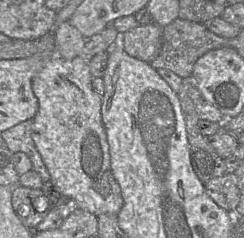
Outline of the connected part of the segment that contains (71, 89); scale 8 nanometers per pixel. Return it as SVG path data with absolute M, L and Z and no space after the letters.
M154 23L139 24L120 34L110 24L87 38L77 57L66 60L54 55L32 79L32 90L39 104L33 118L32 139L51 182L60 195L72 198L77 208L96 216L117 215L123 206L121 188L111 171L109 144L101 116L102 97L92 88L93 77L89 69L94 55L109 51L117 43L129 56L150 63L161 50L162 27Z

